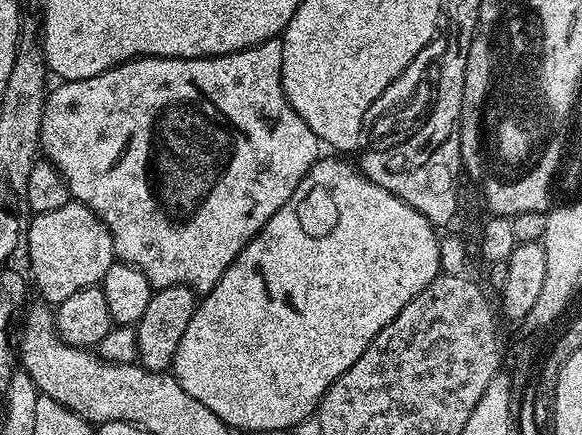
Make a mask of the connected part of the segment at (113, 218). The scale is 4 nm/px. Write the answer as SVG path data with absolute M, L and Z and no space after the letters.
M269 38L267 42L261 42L252 48L244 48L240 52L232 52L231 54L221 54L215 58L131 58L128 62L121 62L119 66L105 70L100 76L92 76L91 78L76 80L75 82L59 81L57 85L58 87L55 90L53 87L46 95L46 102L43 105L42 123L39 130L40 150L44 155L45 161L51 162L60 172L60 176L64 176L64 180L70 189L71 199L75 202L83 202L108 228L108 232L114 237L114 252L117 261L127 262L129 266L134 266L140 272L144 272L144 276L148 276L151 287L160 290L169 286L189 286L195 295L205 296L212 288L216 288L220 276L224 276L224 272L234 263L236 256L240 256L242 249L260 233L264 228L264 224L268 224L268 220L272 220L272 216L276 216L276 212L290 199L292 192L296 192L300 180L304 180L304 176L309 174L314 167L314 163L320 157L320 151L318 151L320 143L316 132L312 132L312 128L308 128L308 124L304 124L304 120L300 120L300 116L294 111L289 100L286 99L286 93L282 87L282 43L278 38Z

